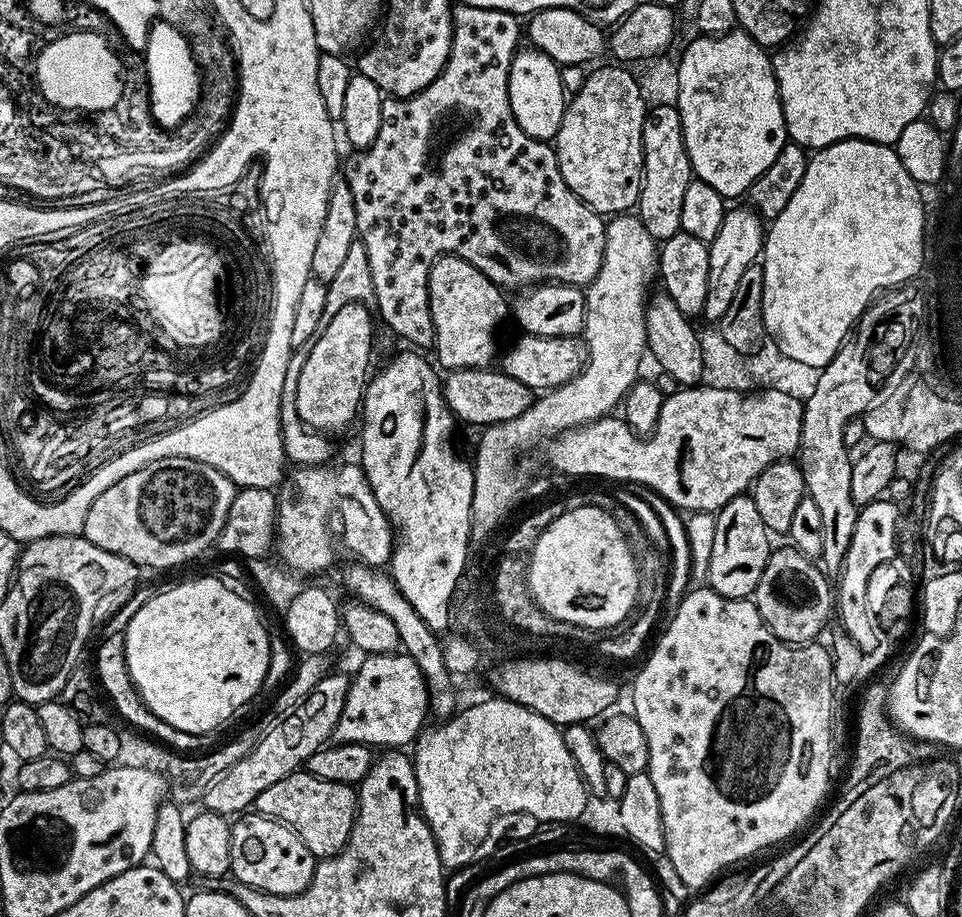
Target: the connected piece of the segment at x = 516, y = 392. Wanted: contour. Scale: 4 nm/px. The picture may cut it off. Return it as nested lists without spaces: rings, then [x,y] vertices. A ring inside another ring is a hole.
[[[491,367],[458,368],[443,377],[444,401],[457,421],[465,420],[468,424],[479,426],[505,424],[507,420],[518,418],[518,414],[531,406],[533,389],[522,386],[518,378],[510,378],[503,370],[492,371]]]

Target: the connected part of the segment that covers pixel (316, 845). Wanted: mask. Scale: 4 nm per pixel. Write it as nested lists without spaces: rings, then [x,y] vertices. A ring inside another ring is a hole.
[[[307,770],[292,772],[275,782],[258,794],[254,803],[259,815],[269,816],[294,830],[318,858],[337,856],[343,850],[356,821],[357,807],[358,792],[353,785],[313,777]]]

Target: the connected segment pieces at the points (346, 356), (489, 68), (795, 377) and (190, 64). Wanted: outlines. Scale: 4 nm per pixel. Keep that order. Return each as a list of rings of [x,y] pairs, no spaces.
[[[357,302],[342,306],[330,322],[322,325],[318,335],[311,341],[308,357],[302,366],[302,374],[298,374],[298,414],[302,422],[306,422],[315,432],[333,434],[340,432],[352,419],[357,419],[362,408],[364,389],[369,379],[368,363],[372,360],[372,316],[368,313],[367,303]]]
[[[460,2],[453,7],[452,10],[452,49],[450,50],[450,58],[446,62],[446,66],[438,74],[438,78],[434,78],[434,82],[430,82],[430,86],[426,86],[418,94],[409,96],[407,98],[388,98],[385,99],[382,106],[382,126],[378,126],[378,138],[374,138],[374,142],[369,148],[363,150],[353,151],[352,157],[348,161],[343,161],[342,176],[343,179],[350,186],[350,194],[354,194],[354,214],[358,214],[358,226],[356,227],[356,234],[359,243],[366,246],[366,256],[370,262],[370,276],[374,282],[374,301],[380,307],[380,316],[384,319],[385,324],[389,330],[396,336],[401,336],[405,340],[405,345],[415,346],[417,349],[425,350],[431,349],[436,342],[436,335],[434,334],[434,322],[430,314],[430,298],[428,297],[428,275],[432,269],[432,264],[435,260],[440,259],[441,256],[457,256],[466,262],[470,262],[470,266],[474,266],[478,270],[482,270],[482,274],[486,274],[486,278],[490,278],[494,283],[499,284],[501,289],[509,290],[508,288],[520,288],[516,290],[528,290],[533,286],[541,284],[571,284],[573,286],[587,286],[592,283],[594,277],[598,274],[598,270],[602,266],[602,254],[606,250],[606,230],[604,225],[606,223],[605,217],[601,216],[599,212],[594,211],[590,206],[586,206],[574,194],[574,190],[570,190],[570,186],[566,186],[566,182],[560,173],[558,166],[558,158],[556,157],[555,147],[551,143],[543,140],[535,140],[530,138],[530,134],[526,134],[526,130],[522,130],[522,126],[518,126],[518,122],[514,118],[514,114],[510,110],[510,102],[508,101],[508,71],[512,65],[512,58],[518,51],[518,45],[521,36],[522,40],[522,24],[517,17],[510,12],[503,12],[502,10],[490,10],[482,6],[466,6]]]
[[[708,326],[700,332],[702,346],[703,383],[710,388],[725,388],[726,390],[746,390],[752,382],[759,389],[773,388],[782,390],[782,394],[790,394],[790,398],[798,398],[801,402],[808,400],[818,387],[820,369],[806,366],[806,362],[798,362],[795,358],[786,358],[782,350],[771,342],[765,343],[758,351],[745,354],[734,350],[726,338],[715,327]]]
[[[163,22],[152,24],[148,30],[148,73],[146,79],[152,105],[152,116],[161,129],[172,130],[191,117],[200,98],[200,74],[192,51],[188,49],[182,33]]]

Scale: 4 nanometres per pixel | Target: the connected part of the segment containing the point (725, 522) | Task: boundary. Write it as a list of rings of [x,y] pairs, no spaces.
[[[751,495],[735,496],[733,500],[726,502],[726,506],[722,506],[716,513],[707,587],[726,598],[742,600],[751,597],[762,578],[762,570],[766,570],[770,555],[768,539],[769,530],[758,515],[758,506],[754,506]]]

